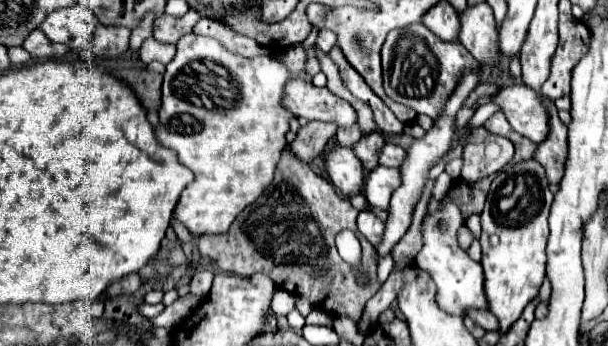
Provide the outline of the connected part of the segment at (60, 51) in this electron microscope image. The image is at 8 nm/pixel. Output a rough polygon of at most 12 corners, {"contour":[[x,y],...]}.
{"contour":[[34,29],[22,47],[36,59],[60,59],[66,45]]}

